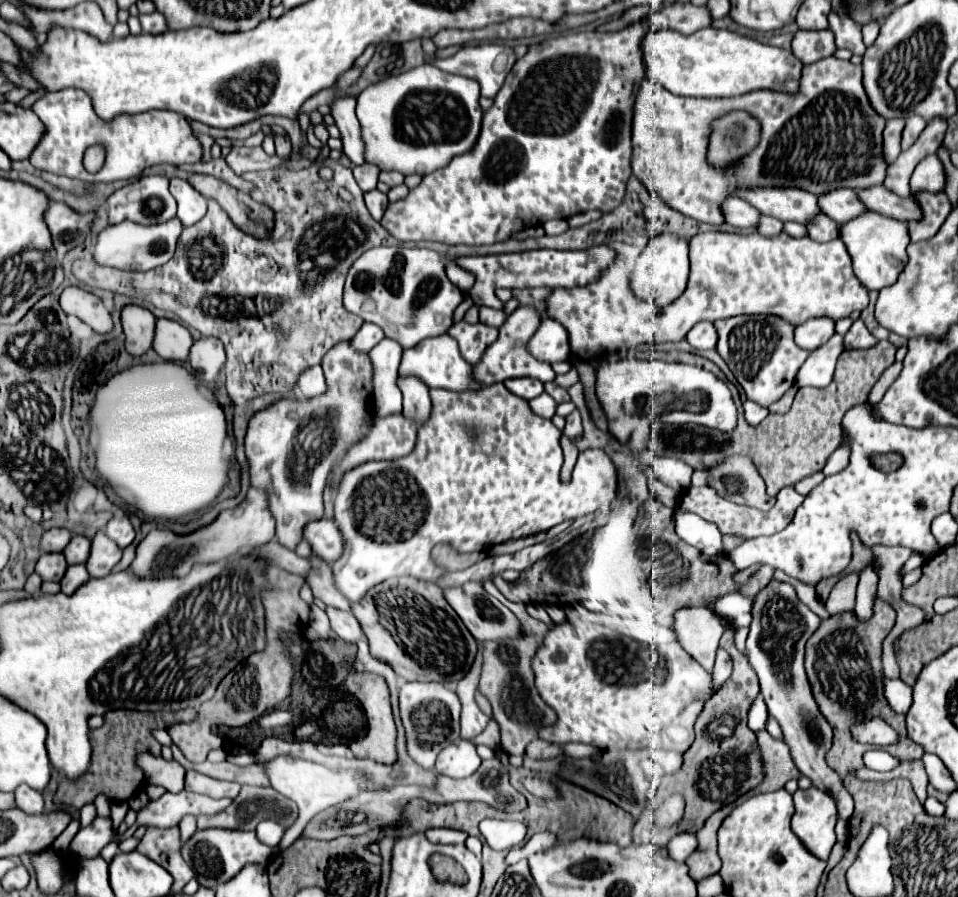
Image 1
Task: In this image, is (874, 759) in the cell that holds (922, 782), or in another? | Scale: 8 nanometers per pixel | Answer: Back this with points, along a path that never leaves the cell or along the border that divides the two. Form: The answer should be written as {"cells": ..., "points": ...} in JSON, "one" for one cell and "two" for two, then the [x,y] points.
{"cells":"two","points":[[880,773],[887,772],[888,770],[893,770],[894,768],[896,768],[896,766],[898,766],[899,762]]}

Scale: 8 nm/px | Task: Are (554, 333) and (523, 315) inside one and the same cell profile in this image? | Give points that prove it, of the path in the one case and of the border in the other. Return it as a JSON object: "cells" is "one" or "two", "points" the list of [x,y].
{"cells":"two","points":[[541,320],[536,332],[528,340],[527,349],[538,360],[552,365]]}

